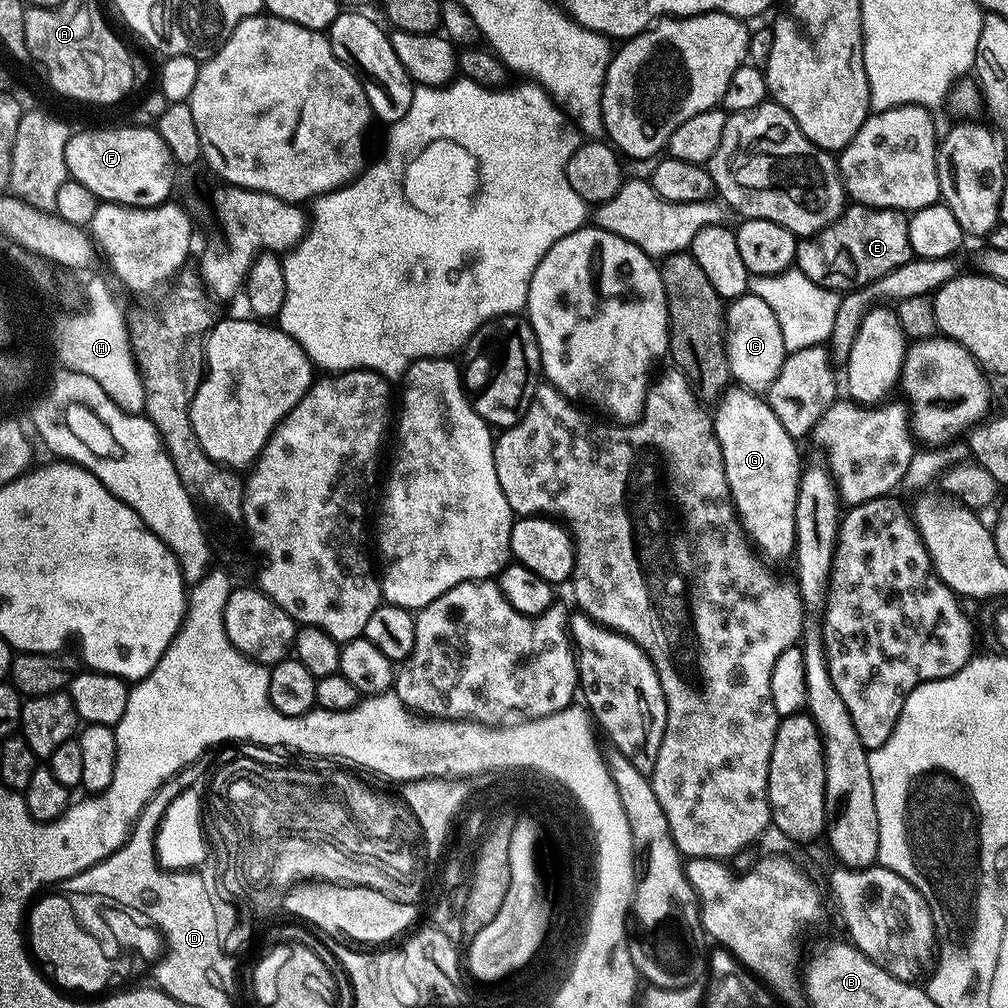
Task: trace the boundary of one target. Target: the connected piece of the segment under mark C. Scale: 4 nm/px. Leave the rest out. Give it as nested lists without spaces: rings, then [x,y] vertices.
[[[745,294],[736,300],[727,301],[723,322],[724,353],[729,377],[741,388],[748,388],[757,394],[767,393],[786,355],[782,329],[778,327],[778,318],[774,318],[774,310],[770,310],[762,298]]]

